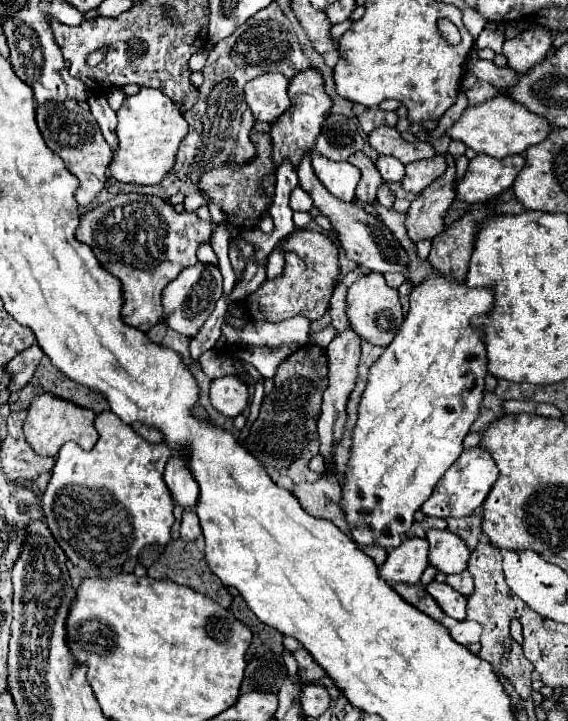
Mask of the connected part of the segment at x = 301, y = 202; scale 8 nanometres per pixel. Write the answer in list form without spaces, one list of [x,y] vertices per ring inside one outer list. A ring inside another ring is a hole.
[[[295,187],[291,193],[291,209],[293,211],[309,211],[313,207],[313,201],[309,193],[305,193],[301,187]]]

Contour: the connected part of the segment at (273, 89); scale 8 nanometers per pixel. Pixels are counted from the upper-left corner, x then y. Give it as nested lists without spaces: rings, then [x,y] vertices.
[[[265,73],[245,85],[245,101],[257,121],[273,123],[289,109],[289,81],[279,73]]]

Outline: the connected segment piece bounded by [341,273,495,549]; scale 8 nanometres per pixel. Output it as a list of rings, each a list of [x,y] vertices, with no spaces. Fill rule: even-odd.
[[[435,273],[433,277],[427,277],[425,281],[421,281],[417,287],[413,287],[411,295],[411,309],[401,325],[401,331],[397,333],[397,337],[393,339],[393,343],[385,349],[385,353],[379,357],[379,361],[371,367],[369,371],[369,381],[367,387],[363,391],[361,403],[359,403],[359,419],[353,431],[353,445],[351,445],[351,459],[347,463],[347,471],[345,471],[345,487],[343,487],[343,499],[341,499],[341,507],[345,511],[345,517],[351,525],[351,537],[359,543],[359,545],[381,545],[385,549],[393,549],[397,547],[405,533],[411,529],[413,525],[413,513],[431,497],[435,483],[443,477],[443,473],[455,463],[455,459],[459,457],[459,453],[463,451],[463,439],[469,433],[471,423],[479,417],[479,407],[485,395],[485,375],[487,375],[487,359],[485,359],[485,333],[481,327],[473,327],[471,325],[471,317],[481,317],[491,313],[491,309],[495,307],[495,291],[491,287],[469,287],[465,281],[463,283],[455,283],[455,279],[451,279],[449,275],[443,273]]]

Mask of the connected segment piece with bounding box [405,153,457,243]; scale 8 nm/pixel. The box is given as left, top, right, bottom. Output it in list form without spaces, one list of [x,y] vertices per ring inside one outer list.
[[[445,153],[447,159],[447,171],[445,177],[439,177],[433,181],[423,193],[419,193],[409,207],[407,213],[407,233],[417,243],[427,237],[435,237],[443,231],[443,217],[449,205],[455,199],[455,157],[451,153]]]

